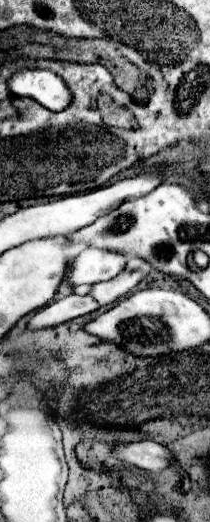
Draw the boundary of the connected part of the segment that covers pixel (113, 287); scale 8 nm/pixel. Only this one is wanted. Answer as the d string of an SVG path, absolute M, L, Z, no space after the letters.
M120 272L118 276L114 276L108 282L98 282L92 286L92 290L88 292L100 306L110 306L114 304L118 298L122 298L124 294L128 294L138 282L142 280L142 272Z

